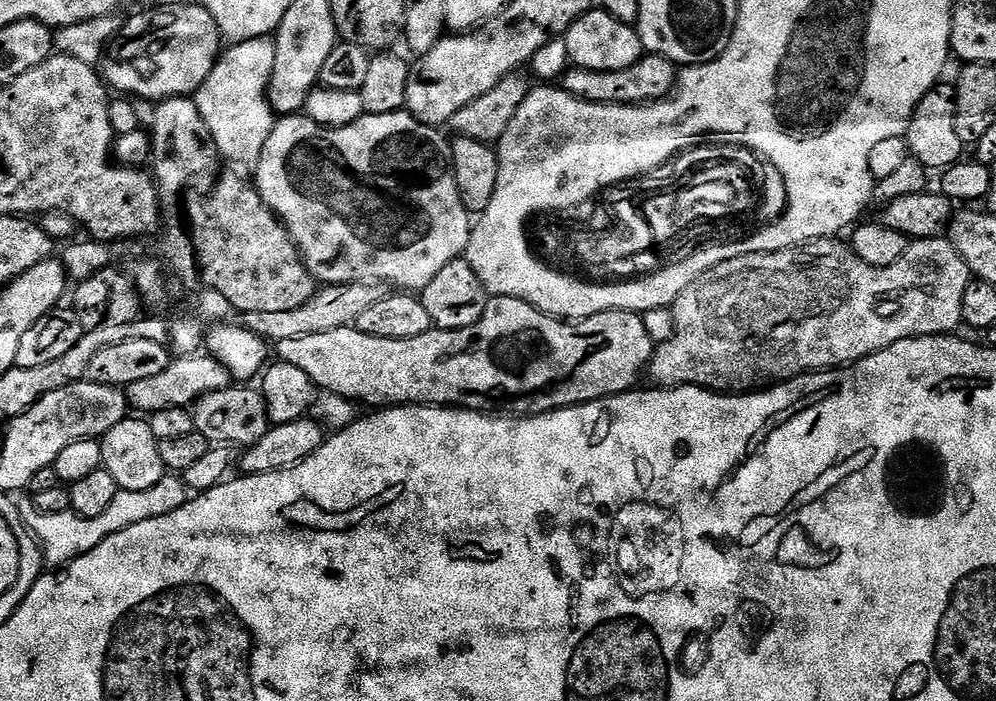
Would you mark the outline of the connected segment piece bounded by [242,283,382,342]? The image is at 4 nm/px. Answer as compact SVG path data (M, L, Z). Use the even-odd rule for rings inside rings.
M375 283L330 284L316 291L305 304L298 306L298 310L281 310L271 314L245 312L242 324L255 336L260 336L269 342L310 338L310 334L330 334L330 330L355 326L358 318L368 307L374 306L374 302L378 302L381 295L381 289Z

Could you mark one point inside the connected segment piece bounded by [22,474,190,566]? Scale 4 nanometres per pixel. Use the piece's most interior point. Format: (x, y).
(64, 537)

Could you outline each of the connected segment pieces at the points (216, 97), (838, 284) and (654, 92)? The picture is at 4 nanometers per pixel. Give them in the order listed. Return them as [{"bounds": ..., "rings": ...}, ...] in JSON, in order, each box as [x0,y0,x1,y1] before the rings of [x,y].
[{"bounds":[194,36,278,166],"rings":[[[263,36],[262,38],[254,38],[250,42],[242,42],[241,44],[233,44],[221,55],[220,59],[217,60],[214,70],[210,70],[210,74],[206,78],[206,82],[202,82],[202,86],[196,93],[194,93],[194,99],[198,106],[198,112],[202,114],[203,121],[210,126],[210,134],[214,138],[216,143],[217,153],[221,157],[224,156],[228,160],[233,160],[233,165],[244,166],[240,164],[248,164],[248,166],[255,165],[256,161],[260,159],[262,154],[262,146],[266,146],[266,138],[270,138],[270,130],[278,119],[275,112],[273,112],[270,102],[268,101],[268,83],[270,82],[270,74],[274,70],[274,50],[276,49],[276,41],[272,36]]]},{"bounds":[646,238,973,394],"rings":[[[840,238],[812,240],[798,248],[787,248],[777,252],[759,252],[758,254],[742,254],[738,258],[730,258],[718,266],[714,266],[694,281],[686,290],[678,294],[678,298],[670,305],[676,323],[676,336],[653,351],[652,360],[646,369],[652,375],[652,384],[661,388],[706,388],[710,392],[721,394],[751,394],[761,390],[775,388],[787,380],[796,380],[814,372],[843,370],[875,352],[894,346],[894,342],[909,340],[915,336],[947,336],[955,333],[962,323],[962,302],[966,298],[966,290],[973,283],[972,271],[952,245],[951,239],[937,238],[934,240],[912,240],[906,254],[894,266],[875,268],[862,258],[858,258],[851,246],[843,244]]]},{"bounds":[560,54,677,104],"rings":[[[645,54],[634,66],[626,70],[594,70],[569,67],[561,77],[560,84],[565,92],[577,96],[580,100],[589,100],[595,104],[646,104],[670,96],[676,86],[677,65],[665,56]]]}]

